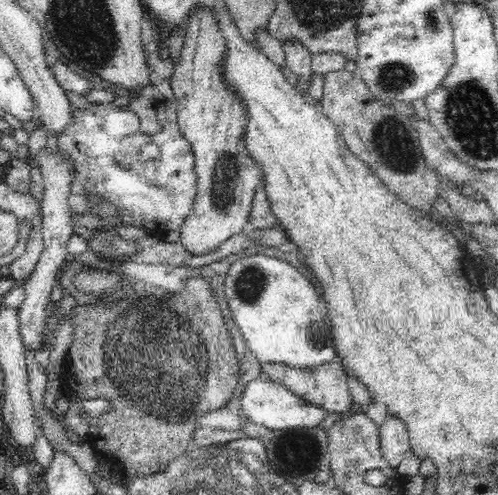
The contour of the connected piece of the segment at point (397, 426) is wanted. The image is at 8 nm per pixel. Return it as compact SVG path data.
M388 411L378 430L382 458L390 468L397 468L401 459L410 452L407 424Z

